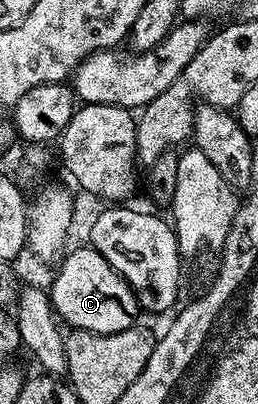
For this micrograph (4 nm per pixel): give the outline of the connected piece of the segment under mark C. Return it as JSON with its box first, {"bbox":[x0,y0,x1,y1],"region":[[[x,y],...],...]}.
{"bbox":[48,257,140,333],"region":[[[98,257],[94,261],[70,261],[58,269],[54,286],[49,286],[48,296],[54,312],[70,329],[83,329],[93,333],[115,333],[130,329],[139,320],[140,310],[134,289],[121,273]]]}

